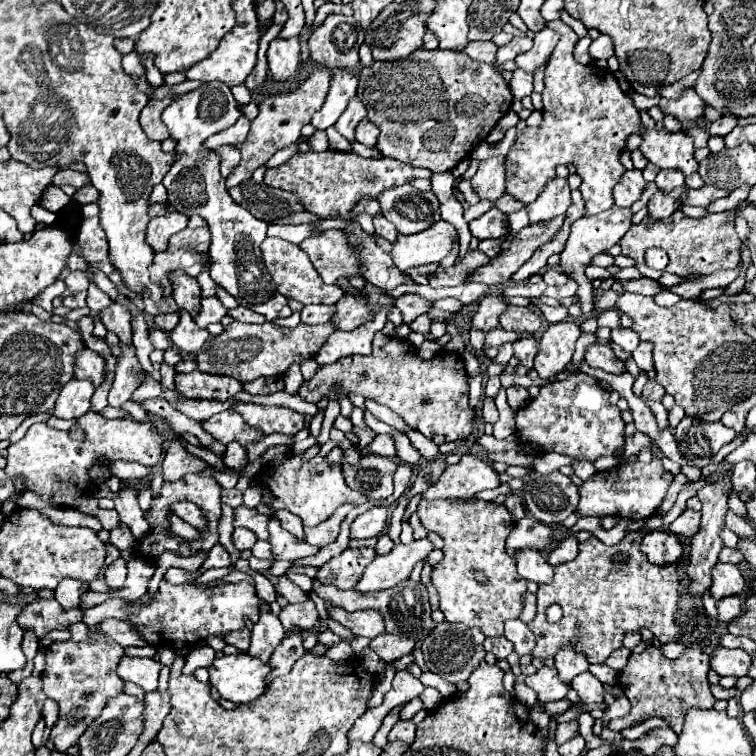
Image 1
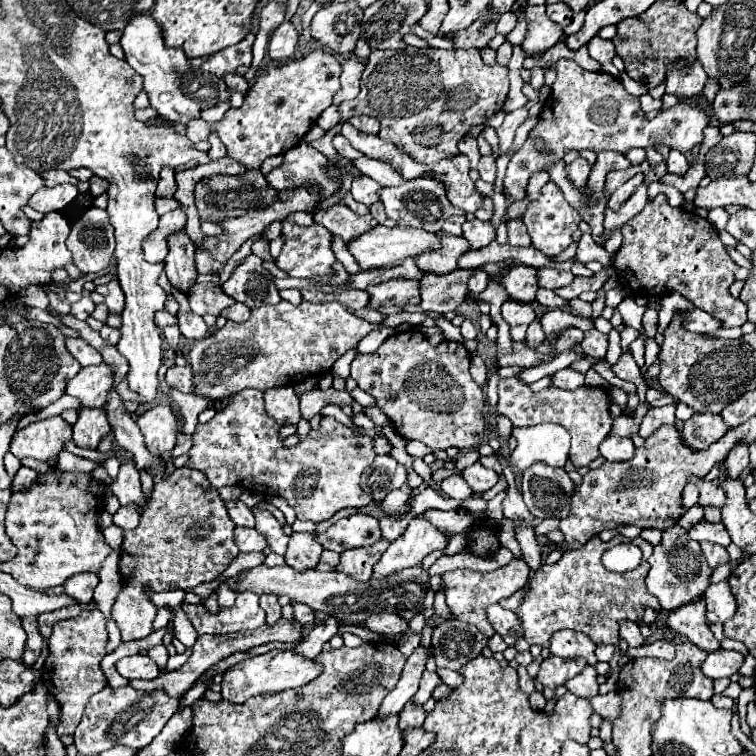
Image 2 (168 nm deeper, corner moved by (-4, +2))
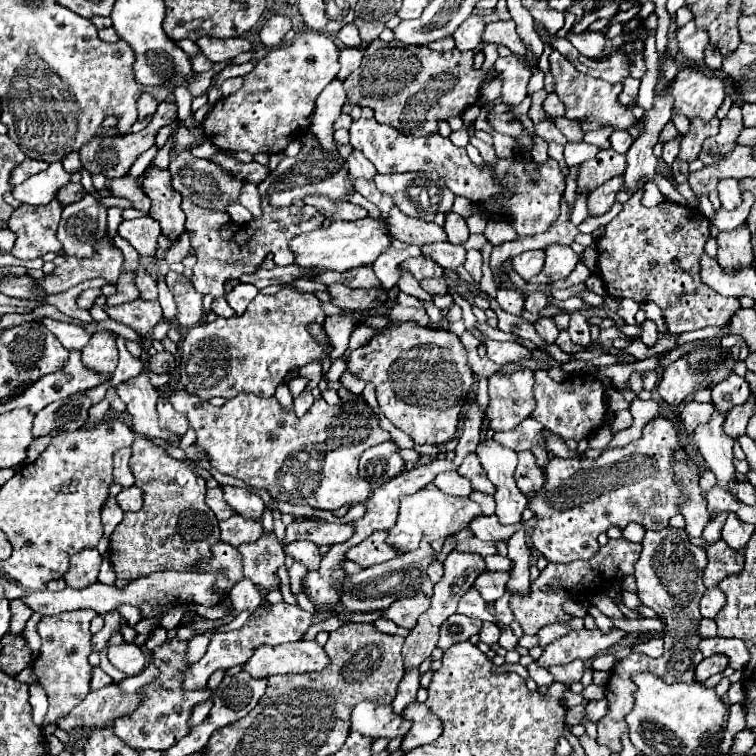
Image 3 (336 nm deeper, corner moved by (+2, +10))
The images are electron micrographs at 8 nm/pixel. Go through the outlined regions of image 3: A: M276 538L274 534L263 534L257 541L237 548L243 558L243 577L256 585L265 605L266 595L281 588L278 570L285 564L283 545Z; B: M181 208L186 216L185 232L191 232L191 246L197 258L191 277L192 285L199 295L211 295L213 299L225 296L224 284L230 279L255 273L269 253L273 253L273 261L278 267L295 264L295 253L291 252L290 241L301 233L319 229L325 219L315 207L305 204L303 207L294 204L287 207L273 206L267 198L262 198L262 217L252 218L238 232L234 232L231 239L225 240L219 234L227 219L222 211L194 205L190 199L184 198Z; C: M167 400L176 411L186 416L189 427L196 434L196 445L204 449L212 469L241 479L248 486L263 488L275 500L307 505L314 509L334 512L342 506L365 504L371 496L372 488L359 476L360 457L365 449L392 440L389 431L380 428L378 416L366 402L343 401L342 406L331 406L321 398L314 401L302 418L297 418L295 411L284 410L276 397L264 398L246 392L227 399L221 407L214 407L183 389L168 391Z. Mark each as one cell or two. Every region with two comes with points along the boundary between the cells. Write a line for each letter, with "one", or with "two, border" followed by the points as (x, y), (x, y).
A: one
B: one
C: one

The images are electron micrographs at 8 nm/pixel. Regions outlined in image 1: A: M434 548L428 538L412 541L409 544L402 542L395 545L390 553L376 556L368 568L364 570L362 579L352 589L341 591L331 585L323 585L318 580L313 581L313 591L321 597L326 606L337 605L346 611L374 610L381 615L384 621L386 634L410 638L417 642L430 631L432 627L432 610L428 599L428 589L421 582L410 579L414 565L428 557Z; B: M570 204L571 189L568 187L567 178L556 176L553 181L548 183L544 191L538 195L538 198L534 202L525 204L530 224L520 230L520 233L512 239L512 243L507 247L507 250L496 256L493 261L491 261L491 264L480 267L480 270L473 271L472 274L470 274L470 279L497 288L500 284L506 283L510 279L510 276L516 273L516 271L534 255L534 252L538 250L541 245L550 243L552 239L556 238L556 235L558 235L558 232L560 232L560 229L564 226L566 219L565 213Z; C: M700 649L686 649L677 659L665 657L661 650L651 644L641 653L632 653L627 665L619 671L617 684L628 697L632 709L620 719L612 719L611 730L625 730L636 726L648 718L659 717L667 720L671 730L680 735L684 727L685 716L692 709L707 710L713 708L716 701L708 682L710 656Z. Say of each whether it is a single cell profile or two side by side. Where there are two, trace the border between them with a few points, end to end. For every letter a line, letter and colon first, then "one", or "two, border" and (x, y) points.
A: two, border (409, 578), (395, 586), (373, 593), (360, 593), (353, 589)
B: two, border (564, 214), (547, 220), (530, 224)
C: one

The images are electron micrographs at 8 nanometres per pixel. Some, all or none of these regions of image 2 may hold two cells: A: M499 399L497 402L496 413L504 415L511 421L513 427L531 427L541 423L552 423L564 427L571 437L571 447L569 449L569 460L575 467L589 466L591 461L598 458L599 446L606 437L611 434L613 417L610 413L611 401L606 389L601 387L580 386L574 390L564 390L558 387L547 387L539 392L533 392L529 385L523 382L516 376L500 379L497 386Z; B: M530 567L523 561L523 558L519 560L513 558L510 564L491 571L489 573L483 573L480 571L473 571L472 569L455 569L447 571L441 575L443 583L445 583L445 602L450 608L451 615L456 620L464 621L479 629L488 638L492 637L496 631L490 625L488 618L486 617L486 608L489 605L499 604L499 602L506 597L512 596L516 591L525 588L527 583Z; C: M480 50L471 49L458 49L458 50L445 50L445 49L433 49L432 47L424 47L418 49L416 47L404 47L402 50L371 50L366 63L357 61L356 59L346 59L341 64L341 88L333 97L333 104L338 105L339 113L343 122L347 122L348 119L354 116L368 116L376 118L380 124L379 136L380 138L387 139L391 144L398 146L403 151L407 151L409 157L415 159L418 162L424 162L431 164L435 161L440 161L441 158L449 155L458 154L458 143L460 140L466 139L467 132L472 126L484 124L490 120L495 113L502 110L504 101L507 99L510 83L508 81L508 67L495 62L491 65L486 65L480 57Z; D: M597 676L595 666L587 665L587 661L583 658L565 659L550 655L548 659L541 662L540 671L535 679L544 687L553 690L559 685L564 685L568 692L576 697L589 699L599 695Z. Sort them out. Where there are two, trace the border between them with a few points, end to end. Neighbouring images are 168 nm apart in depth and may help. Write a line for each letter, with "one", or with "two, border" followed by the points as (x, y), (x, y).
A: one
B: one
C: two, border (365, 63), (360, 75), (358, 92), (353, 98), (344, 100), (338, 106)
D: two, border (587, 665), (580, 672), (566, 680), (564, 684)

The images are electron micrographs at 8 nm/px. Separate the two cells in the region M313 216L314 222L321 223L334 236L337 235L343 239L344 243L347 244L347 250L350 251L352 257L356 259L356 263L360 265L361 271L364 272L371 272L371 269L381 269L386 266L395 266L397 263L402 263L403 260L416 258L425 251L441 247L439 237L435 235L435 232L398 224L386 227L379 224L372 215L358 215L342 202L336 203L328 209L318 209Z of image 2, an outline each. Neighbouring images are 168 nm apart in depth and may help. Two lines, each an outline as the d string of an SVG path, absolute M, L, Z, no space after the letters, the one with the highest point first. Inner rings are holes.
M342 202L336 203L328 209L318 209L313 216L314 222L324 225L330 230L330 233L341 237L346 244L352 241L352 238L379 225L372 215L358 215Z
M396 224L392 227L385 225L376 225L366 233L352 238L352 241L346 245L347 250L356 263L360 265L361 271L371 272L371 269L381 269L386 266L395 266L402 263L403 260L416 258L421 253L430 249L438 249L441 247L439 237L435 232L424 231L424 229L404 227Z

